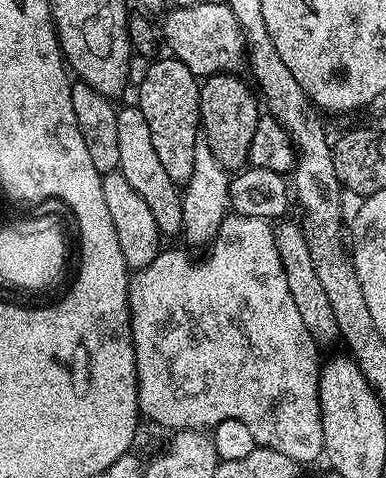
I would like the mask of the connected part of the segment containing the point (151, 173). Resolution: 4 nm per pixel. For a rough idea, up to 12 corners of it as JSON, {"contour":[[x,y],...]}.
{"contour":[[117,108],[119,172],[165,238],[182,230],[182,193],[166,175],[146,115]]}

